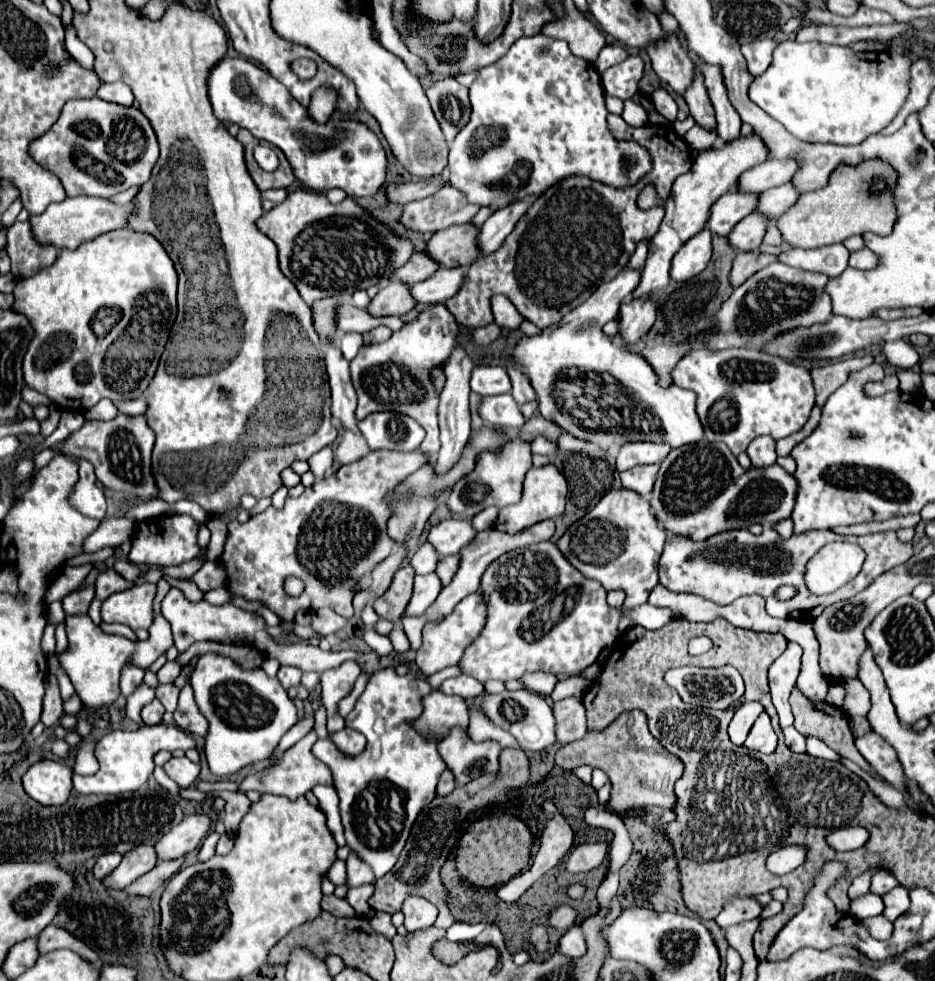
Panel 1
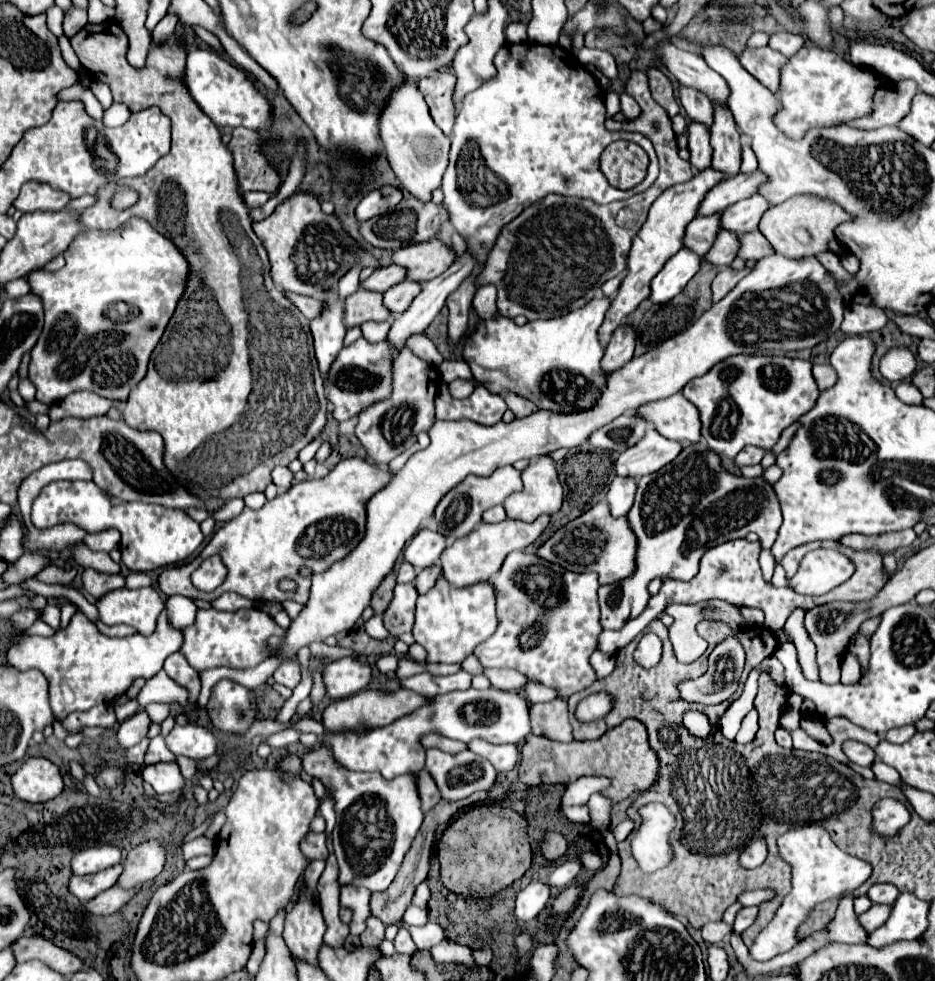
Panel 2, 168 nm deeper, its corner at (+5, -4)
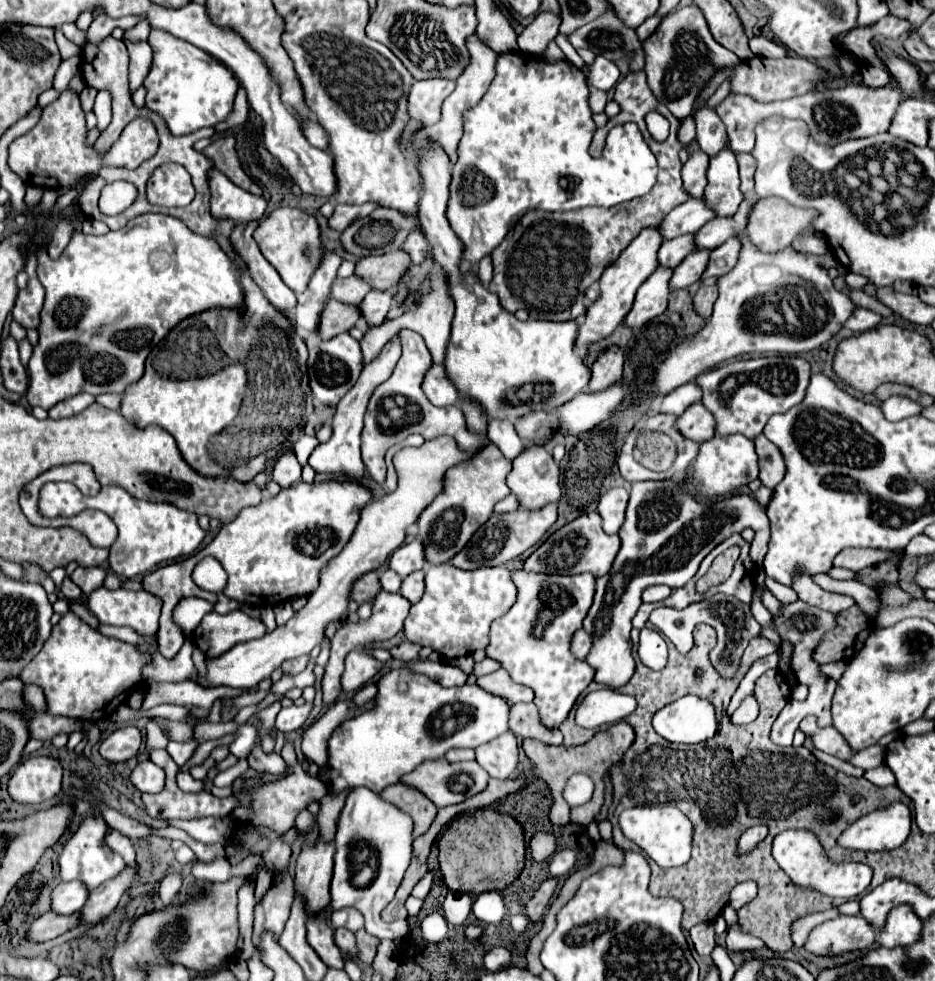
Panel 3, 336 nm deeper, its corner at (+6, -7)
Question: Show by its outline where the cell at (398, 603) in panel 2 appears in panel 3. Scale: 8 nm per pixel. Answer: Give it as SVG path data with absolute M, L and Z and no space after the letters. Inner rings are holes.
M380 591L374 601L372 601L372 615L366 621L358 621L358 623L344 623L336 629L334 637L332 637L332 651L330 651L330 659L326 663L326 673L324 673L324 681L322 681L322 693L324 693L324 703L332 705L340 695L342 695L342 685L340 685L340 677L344 673L344 659L346 655L356 649L356 647L364 647L366 643L374 643L374 641L386 641L392 639L398 631L402 631L402 623L408 615L410 603L400 597L400 593L386 593Z

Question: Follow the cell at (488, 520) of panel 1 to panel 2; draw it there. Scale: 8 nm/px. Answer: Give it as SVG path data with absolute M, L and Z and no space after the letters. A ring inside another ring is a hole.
M495 506L495 508L489 508L485 514L483 514L483 522L487 524L495 524L495 522L503 522L507 516L505 516L505 510L503 506Z

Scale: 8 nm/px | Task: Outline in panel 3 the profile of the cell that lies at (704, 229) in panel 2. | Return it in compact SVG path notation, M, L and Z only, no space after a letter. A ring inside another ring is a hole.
M690 235L676 237L672 241L664 241L658 249L658 265L672 269L680 265L680 261L684 261L684 257L690 255L692 251L694 251L694 239Z

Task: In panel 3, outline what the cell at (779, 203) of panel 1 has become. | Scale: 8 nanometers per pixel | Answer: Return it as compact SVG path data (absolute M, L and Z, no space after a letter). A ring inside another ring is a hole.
M744 201L734 217L716 217L716 219L708 221L700 229L700 233L694 235L694 249L712 251L712 249L720 247L732 235L740 233L740 229L746 229L750 209L752 209L752 203Z

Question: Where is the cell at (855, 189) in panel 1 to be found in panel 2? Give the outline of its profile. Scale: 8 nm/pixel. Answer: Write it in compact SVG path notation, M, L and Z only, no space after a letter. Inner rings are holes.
M801 194L801 196L793 196L785 200L783 204L771 206L763 214L759 230L765 234L765 238L771 242L777 254L785 258L805 258L805 256L815 256L827 250L829 240L835 238L833 230L837 228L837 224L847 220L853 220L853 216L849 216L837 202Z

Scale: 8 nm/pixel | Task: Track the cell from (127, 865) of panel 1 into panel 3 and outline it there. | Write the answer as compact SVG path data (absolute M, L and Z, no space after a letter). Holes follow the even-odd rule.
M70 881L70 883L60 883L52 891L52 911L58 915L72 915L76 909L80 909L86 903L88 891L80 881Z

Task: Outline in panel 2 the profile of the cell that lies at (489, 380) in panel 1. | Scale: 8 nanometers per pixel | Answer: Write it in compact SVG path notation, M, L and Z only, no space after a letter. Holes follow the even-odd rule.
M471 378L471 380L453 380L449 384L449 390L451 390L453 398L467 398L473 392L473 386L481 386L481 382L477 382L475 378Z

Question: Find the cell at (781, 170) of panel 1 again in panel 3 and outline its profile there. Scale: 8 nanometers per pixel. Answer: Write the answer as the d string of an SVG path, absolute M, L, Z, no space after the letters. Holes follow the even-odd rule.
M688 199L686 203L678 205L662 219L662 223L658 225L658 231L662 239L694 235L710 219L714 219L714 211L708 209L702 199Z

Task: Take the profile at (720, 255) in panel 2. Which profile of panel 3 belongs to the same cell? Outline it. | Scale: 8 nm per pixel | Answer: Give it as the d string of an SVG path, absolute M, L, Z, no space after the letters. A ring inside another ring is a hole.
M694 251L694 253L690 253L690 255L672 271L670 291L688 289L692 283L696 283L696 281L700 279L700 275L704 273L704 269L706 269L708 255L710 255L710 251Z

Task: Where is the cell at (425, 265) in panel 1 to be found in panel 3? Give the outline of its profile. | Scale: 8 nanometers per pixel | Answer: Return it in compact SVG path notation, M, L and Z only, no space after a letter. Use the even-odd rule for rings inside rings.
M346 277L346 279L336 279L332 285L332 299L342 301L346 305L358 305L364 295L370 291L370 285L358 277Z

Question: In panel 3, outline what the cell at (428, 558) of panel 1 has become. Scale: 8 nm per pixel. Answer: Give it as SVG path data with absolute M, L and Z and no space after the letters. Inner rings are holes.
M386 569L386 571L380 573L380 585L382 585L384 591L388 591L388 593L396 593L396 591L400 589L400 583L402 583L402 579L400 579L394 571Z

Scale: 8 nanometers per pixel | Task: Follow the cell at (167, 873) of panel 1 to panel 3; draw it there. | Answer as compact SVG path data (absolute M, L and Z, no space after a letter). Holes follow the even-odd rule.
M50 911L50 913L44 913L30 923L30 929L26 931L24 939L26 939L26 943L36 945L36 943L54 939L54 937L74 929L76 925L78 925L78 915L76 913L66 917L66 915L56 915L56 913Z

